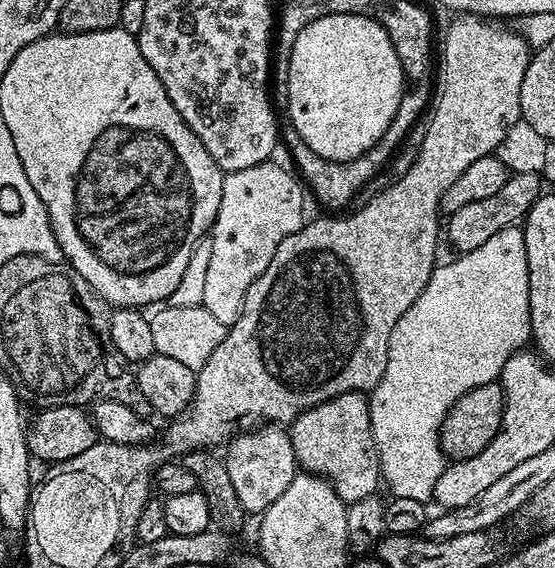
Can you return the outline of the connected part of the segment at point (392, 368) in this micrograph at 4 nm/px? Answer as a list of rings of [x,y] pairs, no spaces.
[[[522,227],[505,228],[494,234],[493,238],[489,238],[487,242],[482,243],[475,250],[469,250],[456,255],[454,258],[456,260],[452,264],[440,263],[436,267],[435,273],[431,275],[425,286],[425,290],[421,290],[417,302],[413,306],[409,306],[409,310],[405,310],[405,314],[401,314],[401,322],[397,322],[397,326],[393,326],[393,334],[389,338],[389,358],[385,362],[385,374],[381,374],[381,382],[377,382],[377,386],[371,389],[369,393],[371,429],[373,430],[375,445],[379,451],[379,474],[385,488],[391,491],[390,495],[394,498],[417,498],[427,502],[434,497],[437,478],[441,478],[445,467],[445,455],[440,444],[440,432],[447,412],[467,391],[498,381],[507,359],[513,353],[520,351],[526,345],[523,343],[528,343],[529,340],[529,325],[527,323],[529,318],[529,270],[527,269]]]

